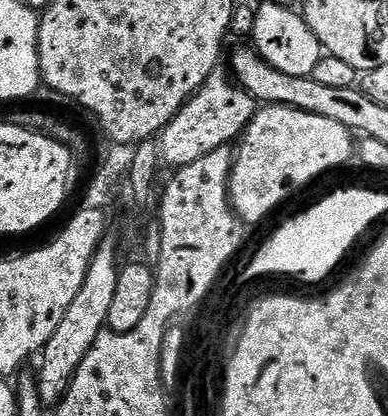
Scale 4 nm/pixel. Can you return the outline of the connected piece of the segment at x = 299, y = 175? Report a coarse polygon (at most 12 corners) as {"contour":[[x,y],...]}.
{"contour":[[258,108],[229,174],[233,212],[257,225],[355,157],[334,119]]}

